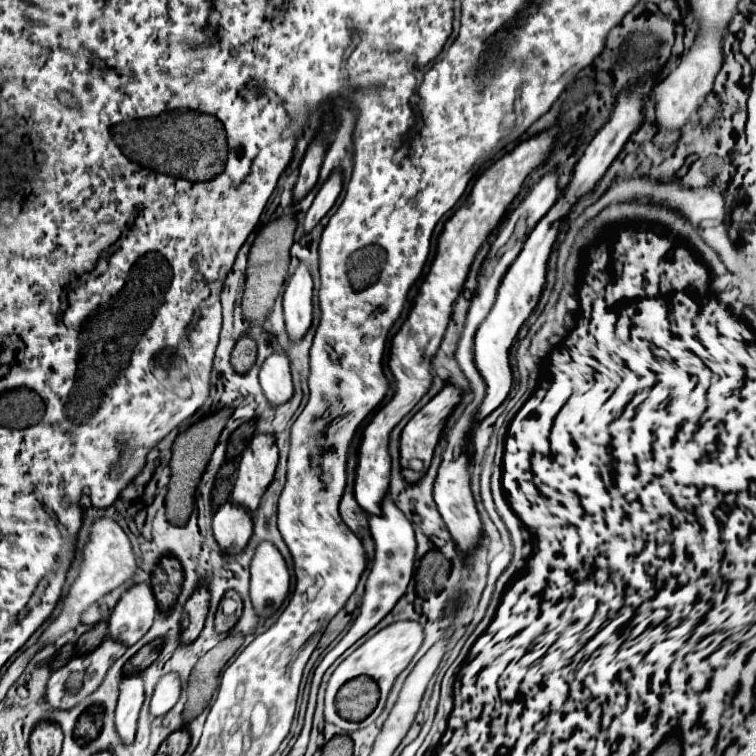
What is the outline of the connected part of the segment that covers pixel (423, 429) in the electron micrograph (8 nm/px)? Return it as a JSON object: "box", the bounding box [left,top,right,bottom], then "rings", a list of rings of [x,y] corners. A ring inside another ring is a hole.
{"box":[400,384,462,484],"rings":[[[446,384],[444,390],[440,394],[436,394],[422,410],[418,410],[412,416],[412,420],[404,426],[402,436],[400,436],[400,464],[402,464],[402,476],[406,482],[416,484],[426,474],[430,460],[432,460],[434,446],[438,444],[438,438],[440,438],[440,432],[446,424],[446,418],[450,416],[454,406],[460,402],[460,394],[462,392],[458,388],[454,388],[452,384]]]}

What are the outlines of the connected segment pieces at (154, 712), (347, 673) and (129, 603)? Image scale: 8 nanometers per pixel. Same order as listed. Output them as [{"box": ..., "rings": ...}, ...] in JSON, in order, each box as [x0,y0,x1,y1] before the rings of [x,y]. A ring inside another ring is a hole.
[{"box":[150,674,180,718],"rings":[[[166,674],[154,688],[152,702],[150,702],[150,716],[158,718],[164,716],[180,696],[180,678],[176,674]]]},{"box":[324,620,424,732],"rings":[[[406,620],[406,622],[394,622],[386,628],[382,628],[380,632],[376,632],[372,638],[368,638],[360,648],[356,648],[344,662],[340,662],[340,666],[334,670],[334,674],[330,676],[328,680],[328,686],[326,686],[326,696],[324,696],[324,720],[342,728],[344,732],[352,732],[352,730],[358,730],[362,728],[362,724],[356,724],[356,722],[348,722],[344,718],[340,718],[336,714],[336,708],[334,708],[334,698],[336,698],[336,692],[338,688],[346,682],[346,680],[352,680],[356,676],[370,676],[378,686],[386,686],[390,690],[390,686],[394,684],[396,676],[408,666],[408,662],[412,660],[412,656],[418,652],[420,644],[424,640],[424,634],[422,634],[422,628],[420,624],[412,622],[412,620]]]},{"box":[108,584,158,648],"rings":[[[136,584],[122,594],[108,620],[108,638],[130,648],[152,626],[158,606],[148,584]]]}]

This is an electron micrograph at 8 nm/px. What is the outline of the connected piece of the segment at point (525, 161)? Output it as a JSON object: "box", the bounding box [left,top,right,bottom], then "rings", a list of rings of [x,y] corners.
{"box":[354,130,556,516],"rings":[[[552,130],[542,132],[522,144],[518,144],[512,152],[504,154],[498,162],[494,162],[472,186],[470,196],[466,202],[452,214],[452,218],[444,224],[444,230],[438,238],[438,250],[436,258],[430,266],[430,272],[426,280],[420,286],[418,298],[414,302],[414,308],[402,328],[392,338],[392,350],[388,366],[396,380],[396,392],[394,396],[372,416],[368,426],[362,432],[362,442],[358,448],[358,464],[356,464],[356,482],[354,482],[354,498],[360,504],[360,508],[372,516],[382,516],[382,500],[388,492],[390,482],[390,454],[388,454],[388,438],[392,428],[420,402],[420,398],[430,390],[432,386],[432,356],[436,354],[440,340],[446,332],[446,326],[450,322],[452,304],[458,298],[468,268],[478,252],[478,248],[488,238],[490,230],[500,222],[510,202],[520,192],[526,176],[542,164],[550,150],[554,148],[556,134]]]}

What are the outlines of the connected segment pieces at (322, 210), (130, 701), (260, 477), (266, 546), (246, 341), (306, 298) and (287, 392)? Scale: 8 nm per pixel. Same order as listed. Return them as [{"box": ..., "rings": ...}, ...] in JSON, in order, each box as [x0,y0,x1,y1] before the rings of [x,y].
[{"box":[300,176,342,232],"rings":[[[332,176],[332,180],[326,180],[322,184],[322,188],[318,190],[310,210],[306,212],[306,216],[304,216],[302,224],[300,224],[300,228],[304,232],[310,232],[326,216],[326,212],[334,206],[340,190],[342,190],[342,176]]]},{"box":[116,676,144,746],"rings":[[[128,676],[120,684],[120,698],[116,706],[116,734],[128,746],[136,736],[138,712],[144,702],[144,684],[140,676]]]},{"box":[232,436,278,512],"rings":[[[256,436],[250,448],[244,452],[232,490],[232,502],[254,512],[262,494],[274,478],[278,464],[278,450],[272,436]]]},{"box":[250,542,290,622],"rings":[[[264,542],[256,548],[250,574],[250,600],[260,622],[264,622],[278,612],[290,586],[286,562],[274,544]]]},{"box":[230,336,256,374],"rings":[[[244,336],[242,340],[238,340],[236,348],[232,350],[232,358],[230,358],[232,368],[238,374],[246,374],[252,368],[254,360],[256,360],[256,342],[252,338]]]},{"box":[284,264,312,340],"rings":[[[300,264],[284,290],[284,322],[290,340],[300,340],[312,324],[312,276],[306,264]]]},{"box":[260,352,292,406],"rings":[[[276,352],[266,358],[260,368],[260,386],[270,406],[284,404],[292,398],[292,378],[288,356],[284,352]]]}]

